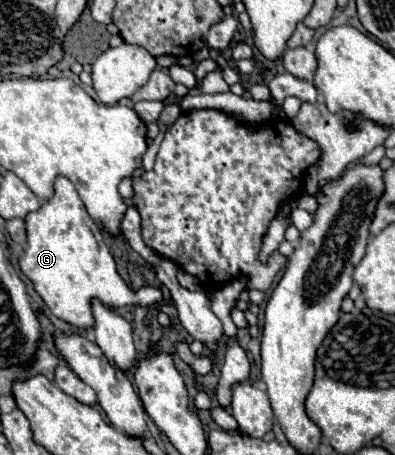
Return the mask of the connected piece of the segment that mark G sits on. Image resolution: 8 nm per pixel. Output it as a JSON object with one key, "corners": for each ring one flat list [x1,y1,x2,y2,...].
{"corners":[[57,176,55,192,41,204,39,210,25,216,27,248,23,260,19,260,21,272,33,282,35,292,43,298,47,308,61,320,77,326,93,326,91,300,99,298,109,308,121,306,151,306,163,300,159,288,143,286,131,290,115,270,115,260,95,224,87,214,75,186,65,176]]}

